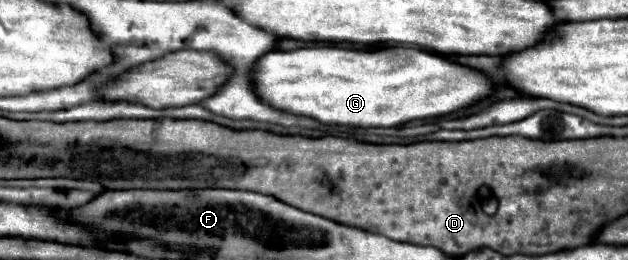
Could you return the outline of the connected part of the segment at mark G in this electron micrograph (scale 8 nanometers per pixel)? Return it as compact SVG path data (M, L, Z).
M380 45L374 49L304 47L296 51L270 51L254 63L250 81L254 95L276 111L312 117L324 125L348 127L396 127L414 119L442 117L492 93L492 83L482 73L456 65L442 55L406 45Z

